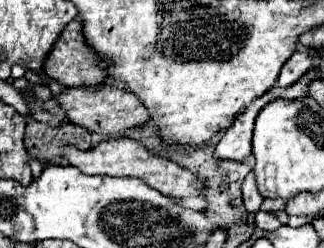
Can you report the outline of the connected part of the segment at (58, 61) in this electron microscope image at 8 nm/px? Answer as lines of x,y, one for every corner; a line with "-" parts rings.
76,17
64,31
62,35
58,37
54,49
50,51
48,59
46,59
46,65
44,65
44,73
58,81
62,87
100,87
104,83
104,79
108,77
106,69
100,67
100,57
96,55
94,49
88,47
86,43
86,37
84,37
84,31
82,31
82,19

